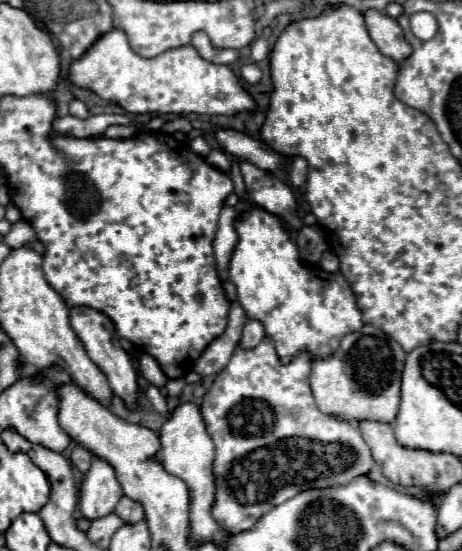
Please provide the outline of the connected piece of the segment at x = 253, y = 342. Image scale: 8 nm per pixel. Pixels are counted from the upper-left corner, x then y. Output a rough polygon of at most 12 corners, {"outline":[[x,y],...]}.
{"outline":[[247,320],[241,336],[243,348],[257,346],[265,336],[259,320]]}

